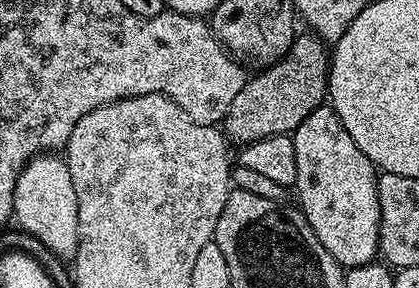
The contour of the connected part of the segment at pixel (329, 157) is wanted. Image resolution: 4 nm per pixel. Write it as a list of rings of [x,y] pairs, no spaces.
[[[328,104],[311,111],[291,136],[297,172],[295,192],[311,231],[346,270],[370,264],[378,256],[381,243],[377,166],[359,151],[359,143],[347,135],[347,127]]]

